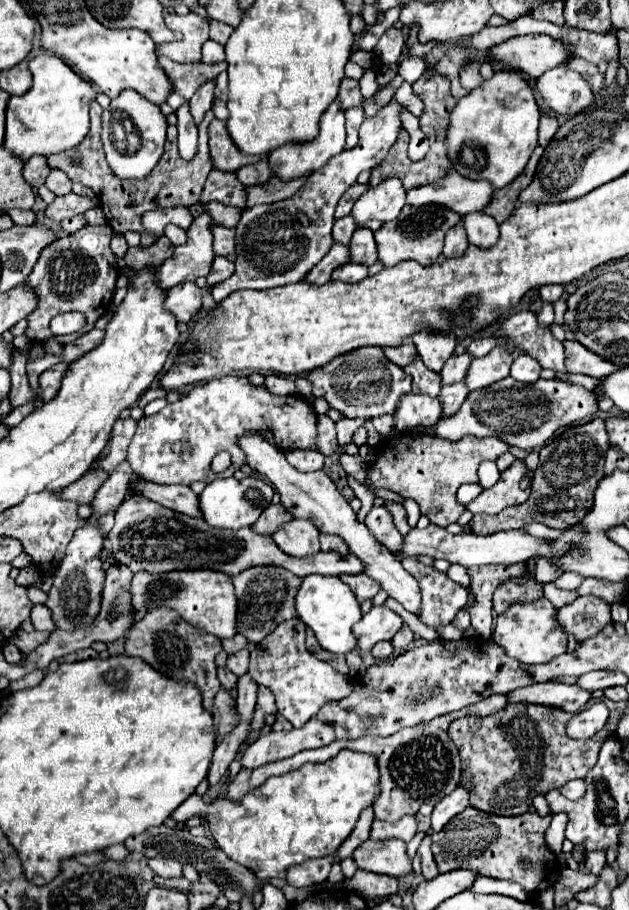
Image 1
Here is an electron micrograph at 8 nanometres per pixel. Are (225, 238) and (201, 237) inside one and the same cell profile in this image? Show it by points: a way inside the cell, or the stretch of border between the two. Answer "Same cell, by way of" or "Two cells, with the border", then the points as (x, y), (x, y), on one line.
Two cells, with the border (214, 224), (214, 227), (212, 228), (214, 237), (213, 249), (216, 253), (216, 256)

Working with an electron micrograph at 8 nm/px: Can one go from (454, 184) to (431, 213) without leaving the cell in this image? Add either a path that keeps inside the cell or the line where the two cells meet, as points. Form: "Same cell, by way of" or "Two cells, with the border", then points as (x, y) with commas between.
Two cells, with the border (406, 204), (414, 206), (441, 204), (442, 206), (449, 208), (450, 210), (456, 211), (459, 215), (462, 215), (463, 217)

